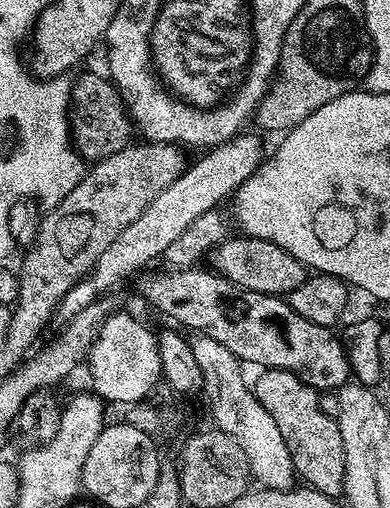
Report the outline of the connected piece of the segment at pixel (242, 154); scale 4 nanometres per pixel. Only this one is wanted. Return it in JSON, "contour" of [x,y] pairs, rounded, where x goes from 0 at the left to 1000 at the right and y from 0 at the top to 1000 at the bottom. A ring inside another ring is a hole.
{"contour":[[[641,256],[595,270],[585,280],[559,283],[556,289],[526,297],[508,317],[490,321],[431,374],[410,374],[390,398],[379,398],[379,413],[338,437],[338,445],[326,445],[318,455],[297,467],[297,476],[256,500],[246,524],[233,531],[228,543],[213,543],[174,579],[154,594],[144,616],[151,632],[182,630],[195,618],[205,618],[228,598],[244,596],[254,589],[259,575],[272,575],[279,567],[300,563],[310,551],[323,551],[333,541],[362,537],[390,512],[423,506],[431,484],[513,429],[513,421],[551,415],[562,407],[567,394],[579,396],[597,388],[600,380],[649,339],[662,335],[677,313],[672,301],[672,276],[662,268],[649,268]]]}

